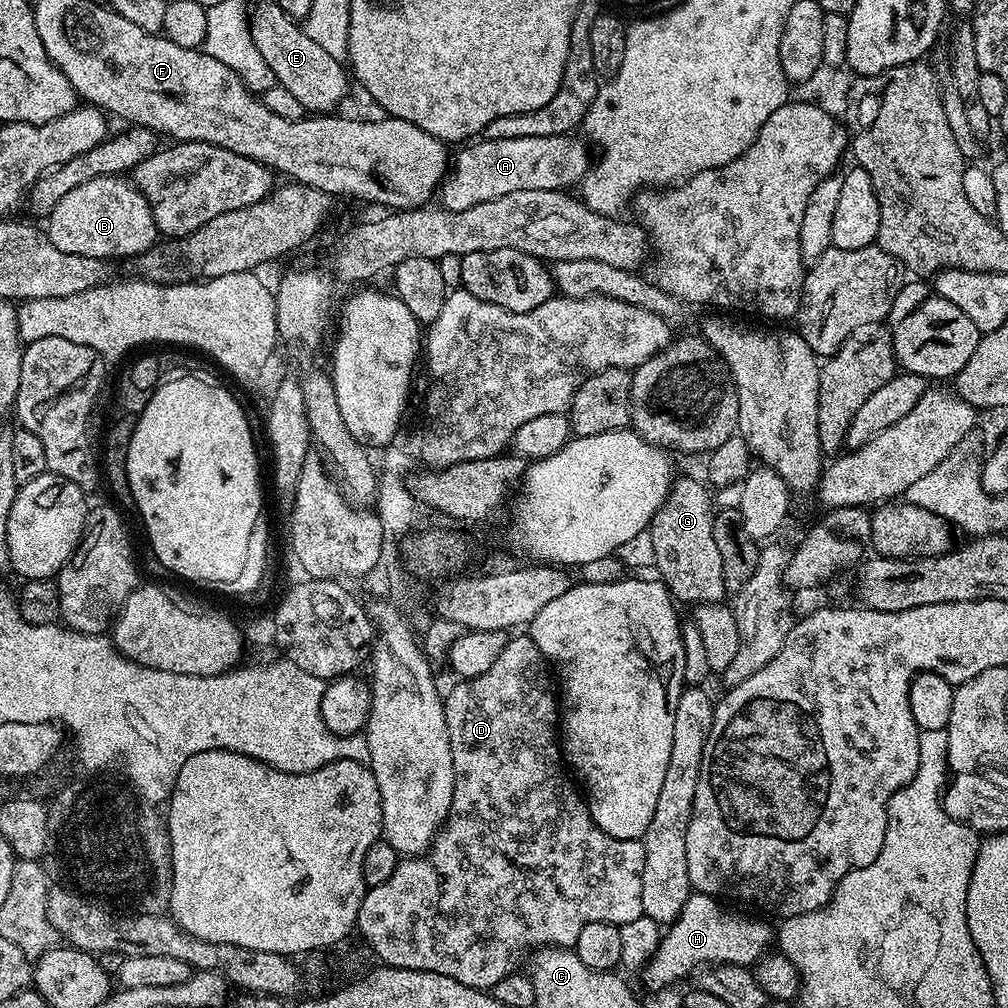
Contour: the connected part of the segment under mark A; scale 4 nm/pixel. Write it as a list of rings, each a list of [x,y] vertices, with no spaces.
[[[569,134],[544,138],[477,139],[461,147],[464,149],[457,156],[455,153],[450,171],[438,189],[439,203],[457,212],[478,206],[478,202],[490,202],[490,198],[502,198],[502,194],[514,190],[571,189],[571,184],[572,187],[579,185],[590,167],[589,145],[574,137]]]

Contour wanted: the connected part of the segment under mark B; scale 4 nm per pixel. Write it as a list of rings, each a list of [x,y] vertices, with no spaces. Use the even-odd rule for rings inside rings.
[[[123,175],[90,178],[90,182],[82,182],[82,186],[74,186],[54,210],[46,217],[46,231],[50,242],[58,246],[58,250],[66,250],[66,254],[82,254],[86,258],[108,260],[112,256],[129,256],[135,258],[148,252],[157,243],[158,233],[154,214],[146,202],[146,198],[137,190],[135,184]]]

